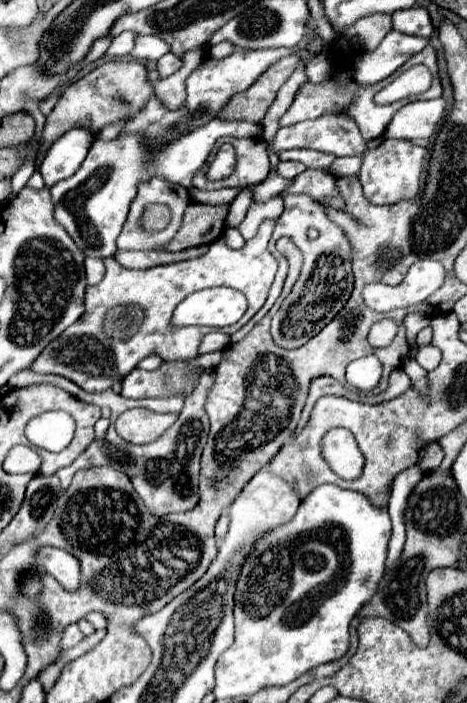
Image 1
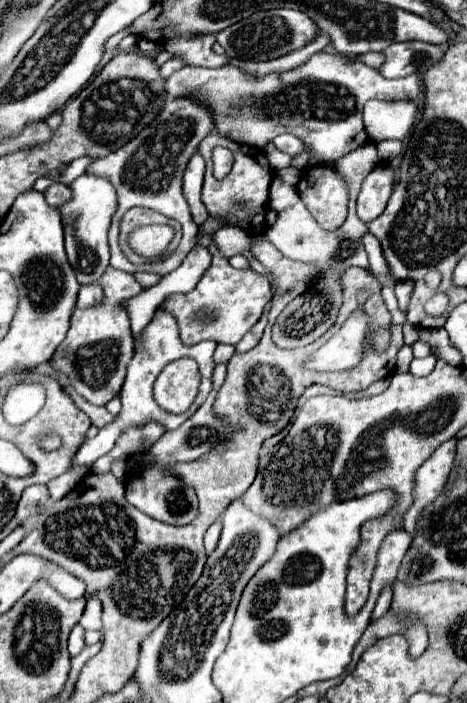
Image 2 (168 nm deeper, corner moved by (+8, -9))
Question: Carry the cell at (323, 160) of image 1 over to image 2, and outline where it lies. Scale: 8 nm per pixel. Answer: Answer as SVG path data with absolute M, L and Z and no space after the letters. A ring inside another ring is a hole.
M272 142L264 148L264 152L262 152L262 154L266 156L266 160L268 160L268 164L270 164L270 168L272 168L272 170L286 168L286 166L290 166L290 162L292 162L292 158L290 158L288 154L284 154L284 152L276 150L276 146L274 146Z

